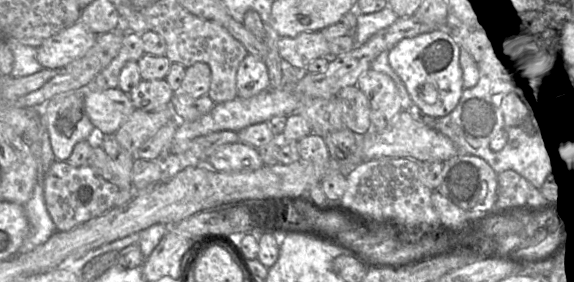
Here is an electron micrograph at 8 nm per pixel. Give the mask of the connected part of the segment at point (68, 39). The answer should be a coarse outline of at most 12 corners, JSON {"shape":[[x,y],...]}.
{"shape":[[81,19],[36,48],[43,68],[82,57],[97,34]]}

